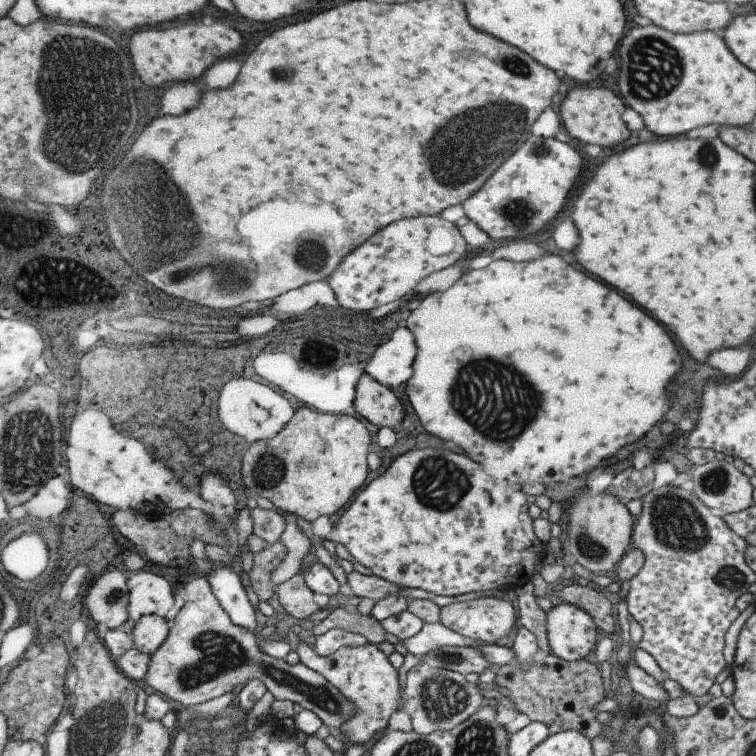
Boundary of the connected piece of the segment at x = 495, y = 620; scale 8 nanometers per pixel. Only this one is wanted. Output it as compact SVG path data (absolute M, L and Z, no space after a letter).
M480 597L464 602L451 603L442 607L441 620L447 628L463 636L481 640L483 643L494 643L507 638L515 624L517 624L517 610L511 602L500 600L497 597Z

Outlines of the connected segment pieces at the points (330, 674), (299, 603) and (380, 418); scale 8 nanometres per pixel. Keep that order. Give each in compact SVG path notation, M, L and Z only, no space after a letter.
M299 642L298 656L299 662L322 674L354 704L357 719L345 721L340 726L342 734L350 741L346 747L367 744L373 740L373 736L389 728L389 718L395 712L403 710L403 692L397 667L392 663L390 655L383 654L371 642L360 647L340 648L328 657L317 654L314 648Z
M305 565L302 574L298 574L277 588L280 604L289 615L295 618L309 618L320 610L315 602L315 593L307 586L305 574L311 565Z
M363 373L356 386L354 408L379 428L400 430L405 424L404 405L397 394L367 373Z

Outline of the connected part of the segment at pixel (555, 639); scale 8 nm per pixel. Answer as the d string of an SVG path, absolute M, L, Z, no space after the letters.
M562 602L548 614L548 637L553 654L563 660L585 660L595 646L595 626L580 607Z

